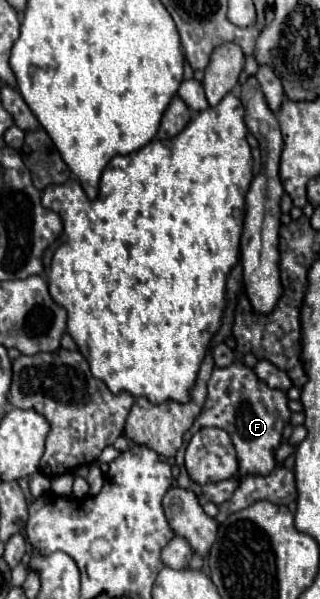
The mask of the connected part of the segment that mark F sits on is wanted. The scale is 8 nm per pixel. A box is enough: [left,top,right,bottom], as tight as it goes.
[186,362,290,476]

